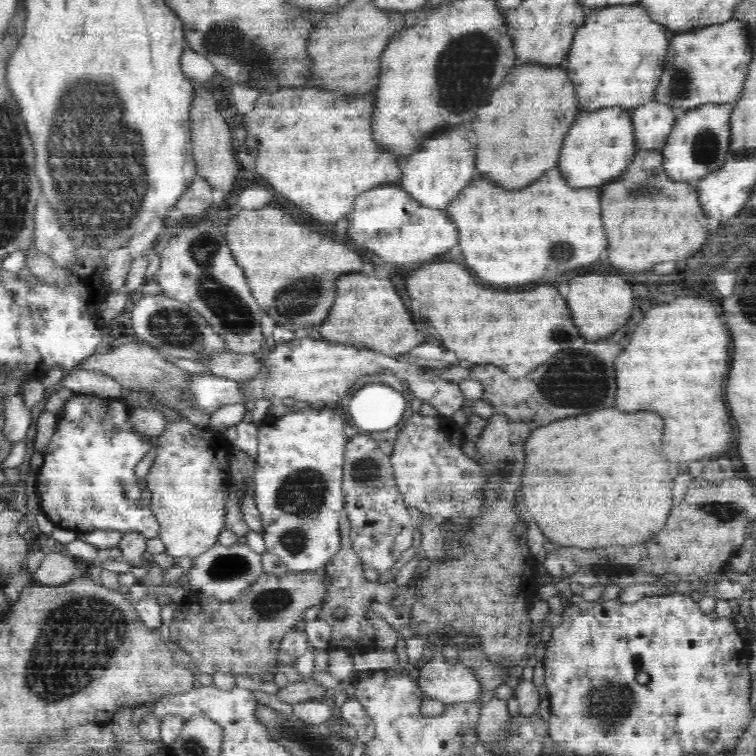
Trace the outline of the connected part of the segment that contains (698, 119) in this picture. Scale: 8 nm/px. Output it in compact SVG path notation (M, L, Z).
M710 103L688 109L682 118L676 119L661 151L662 166L670 179L676 182L696 183L707 174L724 166L731 157L729 120L733 105L733 103Z

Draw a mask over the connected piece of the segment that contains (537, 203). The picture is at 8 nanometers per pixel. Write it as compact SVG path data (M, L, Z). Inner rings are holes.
M558 168L548 170L522 190L502 189L492 182L476 180L462 189L462 192L447 206L448 217L458 226L460 232L460 248L466 258L466 266L482 280L482 284L494 286L520 286L530 284L548 272L566 272L580 266L586 266L602 256L608 248L606 234L600 220L599 188L568 188L562 182L562 174Z

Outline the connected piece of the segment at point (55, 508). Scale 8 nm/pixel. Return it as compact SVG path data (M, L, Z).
M77 394L58 413L59 425L43 451L44 463L35 479L40 510L55 527L75 531L78 535L94 530L138 531L148 539L159 535L159 522L151 507L142 500L142 490L138 487L139 479L135 472L137 464L150 451L148 435L134 430L130 420L131 409L118 399Z

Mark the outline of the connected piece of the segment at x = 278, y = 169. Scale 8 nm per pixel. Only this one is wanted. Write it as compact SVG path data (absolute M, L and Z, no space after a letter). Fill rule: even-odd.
M282 88L272 94L261 94L254 110L243 116L245 143L251 156L256 156L256 172L288 200L298 204L320 222L336 222L352 210L352 202L360 192L378 184L401 182L402 171L394 154L378 150L370 134L370 114L374 114L374 96L370 98L342 98L342 93L308 88Z

